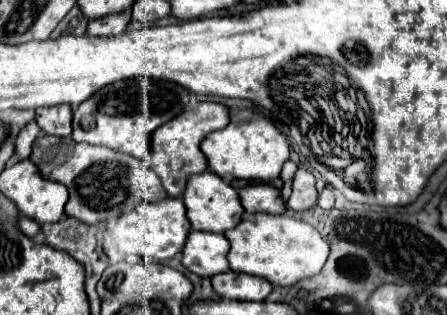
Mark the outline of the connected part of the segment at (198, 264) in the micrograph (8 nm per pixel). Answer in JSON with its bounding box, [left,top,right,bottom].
[182,230,230,276]

